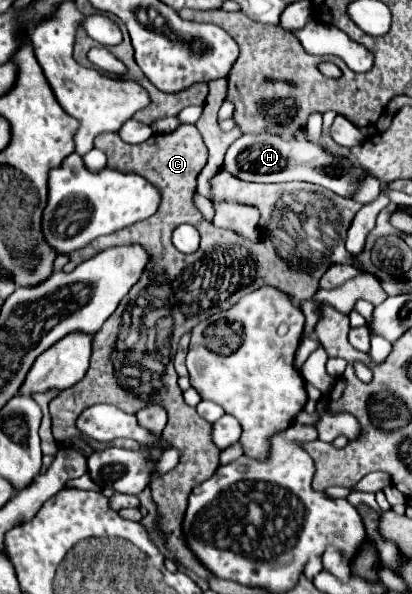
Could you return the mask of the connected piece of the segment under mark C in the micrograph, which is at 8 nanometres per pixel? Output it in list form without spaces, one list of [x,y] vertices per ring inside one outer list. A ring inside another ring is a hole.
[[[182,124],[171,133],[154,133],[152,138],[136,146],[124,144],[120,138],[112,134],[100,134],[94,140],[94,146],[108,156],[108,166],[112,170],[136,172],[142,178],[146,178],[150,184],[154,184],[162,196],[162,202],[156,214],[150,216],[148,220],[136,222],[128,228],[122,228],[120,232],[94,240],[88,248],[70,254],[70,262],[64,266],[64,270],[70,272],[84,260],[112,246],[140,244],[150,254],[150,264],[146,264],[140,280],[122,298],[122,302],[118,304],[114,314],[104,322],[100,332],[94,334],[92,358],[86,376],[72,388],[62,390],[54,400],[50,400],[54,438],[58,444],[64,444],[70,438],[81,437],[94,451],[101,451],[106,446],[138,450],[140,444],[132,439],[116,439],[107,444],[89,439],[78,432],[74,422],[82,414],[82,410],[100,402],[118,406],[128,414],[136,414],[138,410],[150,404],[164,406],[168,412],[168,426],[164,430],[164,438],[172,448],[180,452],[180,462],[172,472],[164,474],[162,478],[150,484],[152,500],[156,504],[156,514],[158,514],[156,530],[162,534],[166,550],[174,554],[174,560],[178,564],[196,572],[200,578],[212,578],[210,572],[204,572],[204,568],[200,568],[200,562],[192,556],[192,552],[184,548],[184,538],[180,536],[180,518],[184,516],[184,508],[192,488],[196,484],[202,484],[204,480],[208,480],[208,476],[216,472],[220,450],[212,444],[208,436],[210,422],[198,416],[196,408],[184,402],[182,390],[176,384],[178,376],[174,370],[174,356],[176,356],[178,340],[208,314],[220,312],[222,308],[234,304],[240,296],[264,284],[278,288],[278,280],[280,280],[282,292],[292,296],[292,300],[300,302],[306,300],[308,296],[314,296],[314,292],[318,290],[318,282],[326,272],[326,264],[350,264],[358,270],[376,272],[376,268],[372,268],[370,264],[370,246],[376,240],[376,236],[390,234],[390,226],[392,226],[390,216],[396,212],[396,206],[388,204],[386,208],[380,210],[376,228],[368,234],[362,254],[352,256],[344,248],[344,240],[346,240],[346,230],[354,214],[362,208],[362,204],[348,198],[336,198],[336,202],[330,202],[336,206],[320,210],[318,216],[308,216],[310,212],[304,210],[304,220],[302,220],[302,214],[298,214],[300,208],[306,208],[308,204],[324,204],[324,192],[328,190],[307,183],[302,188],[302,182],[292,182],[292,184],[242,182],[230,176],[230,172],[220,170],[210,178],[212,200],[250,204],[260,210],[258,244],[248,244],[248,240],[244,240],[236,232],[232,232],[232,240],[224,244],[224,232],[214,228],[214,224],[206,222],[192,202],[192,194],[196,190],[196,176],[204,166],[204,160],[208,158],[208,150],[195,125]],[[264,202],[268,202],[268,208],[260,205]],[[184,222],[192,224],[202,236],[200,248],[194,254],[180,254],[170,242],[172,230]]]

